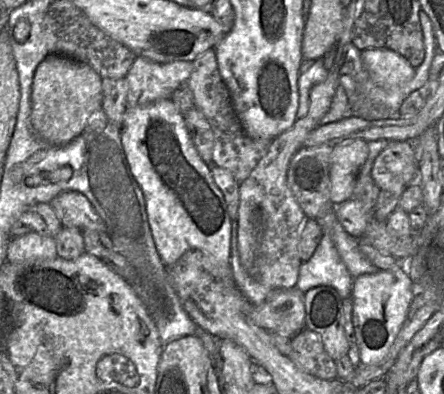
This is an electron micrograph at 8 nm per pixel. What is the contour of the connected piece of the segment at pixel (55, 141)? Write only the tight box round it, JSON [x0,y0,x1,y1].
[30,53,102,146]

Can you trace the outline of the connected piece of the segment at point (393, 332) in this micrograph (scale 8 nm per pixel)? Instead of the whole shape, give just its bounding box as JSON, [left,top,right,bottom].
[352,266,416,365]

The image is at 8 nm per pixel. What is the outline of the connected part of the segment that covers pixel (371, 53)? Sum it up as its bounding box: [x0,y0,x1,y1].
[361,48,415,86]

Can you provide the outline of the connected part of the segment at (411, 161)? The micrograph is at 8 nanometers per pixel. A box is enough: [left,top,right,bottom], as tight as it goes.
[371,141,419,192]

